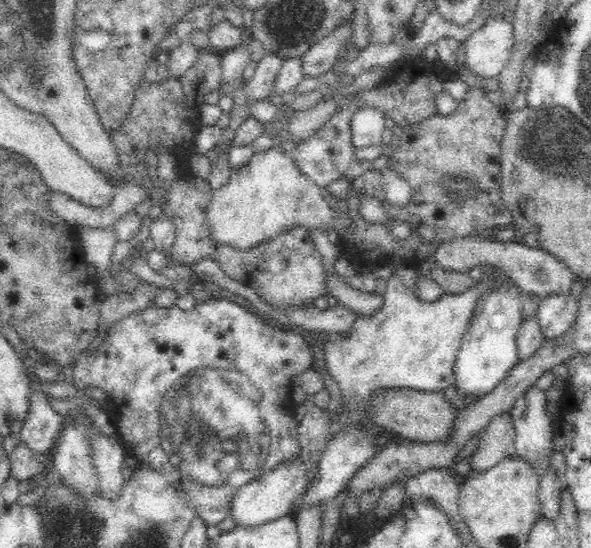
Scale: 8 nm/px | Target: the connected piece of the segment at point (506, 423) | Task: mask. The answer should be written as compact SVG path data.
M500 412L492 416L492 420L482 428L480 434L480 448L474 450L472 466L476 472L484 472L490 466L502 462L506 456L512 456L516 450L516 428L512 412Z

